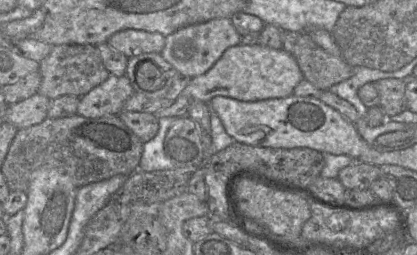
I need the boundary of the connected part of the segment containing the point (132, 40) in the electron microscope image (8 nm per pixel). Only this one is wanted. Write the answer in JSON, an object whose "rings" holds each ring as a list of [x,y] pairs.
{"rings":[[[127,29],[113,34],[106,44],[131,58],[145,53],[160,54],[165,45],[165,37],[158,32]]]}

